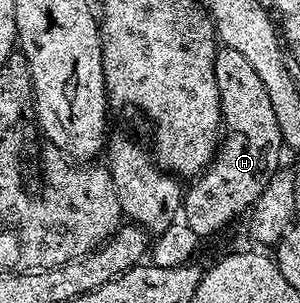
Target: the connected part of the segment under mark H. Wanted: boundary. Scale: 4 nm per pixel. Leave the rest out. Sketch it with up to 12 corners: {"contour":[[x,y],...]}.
{"contour":[[216,57],[223,134],[183,191],[200,237],[242,218],[282,166],[247,57]]}

